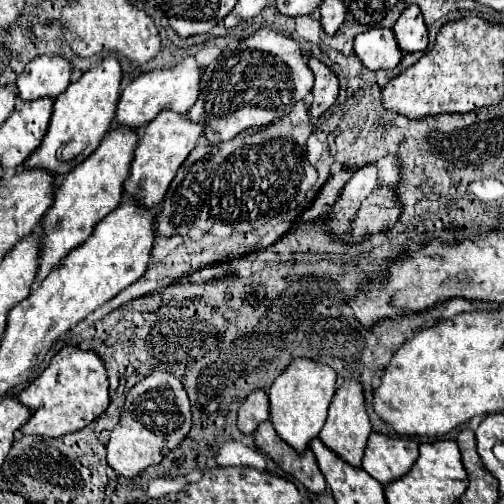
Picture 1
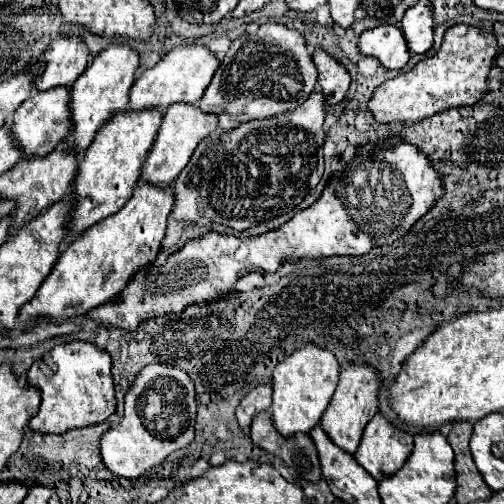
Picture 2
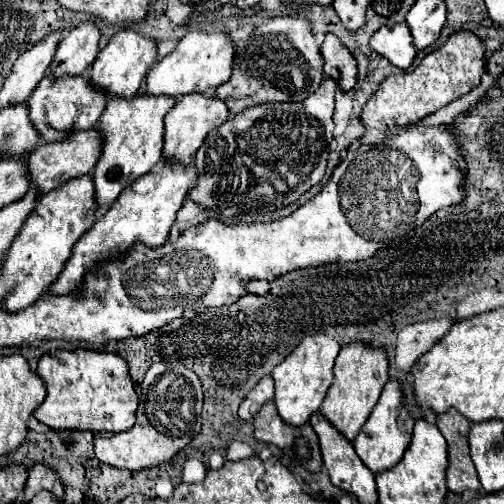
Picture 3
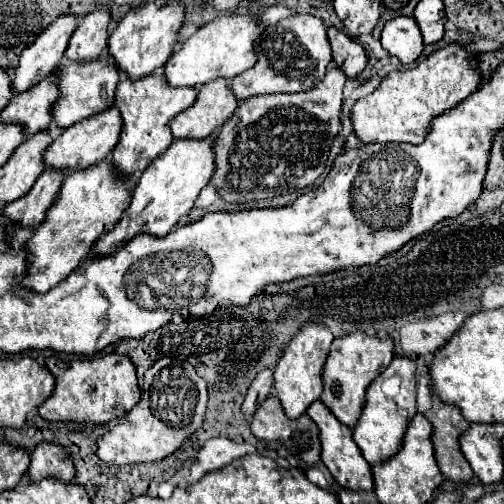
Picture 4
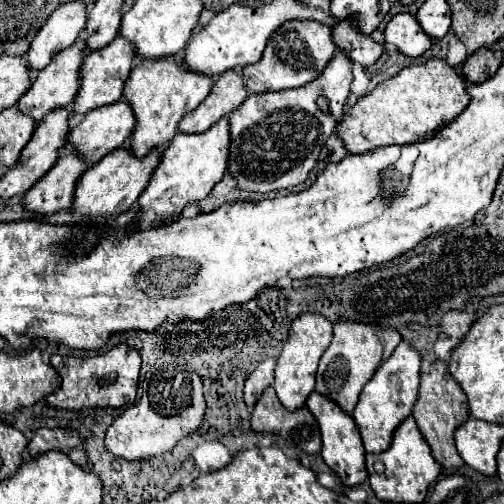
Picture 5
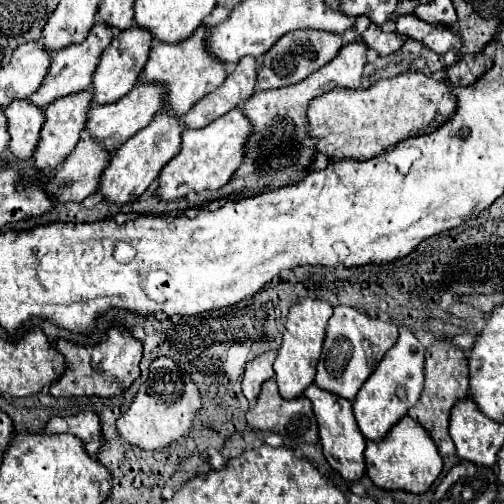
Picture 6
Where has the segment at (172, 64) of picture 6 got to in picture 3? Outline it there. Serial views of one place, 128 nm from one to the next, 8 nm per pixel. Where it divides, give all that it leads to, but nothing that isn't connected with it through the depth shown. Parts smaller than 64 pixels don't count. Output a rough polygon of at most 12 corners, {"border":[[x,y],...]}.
{"border":[[110,96],[98,130],[96,202],[162,160],[170,96]]}

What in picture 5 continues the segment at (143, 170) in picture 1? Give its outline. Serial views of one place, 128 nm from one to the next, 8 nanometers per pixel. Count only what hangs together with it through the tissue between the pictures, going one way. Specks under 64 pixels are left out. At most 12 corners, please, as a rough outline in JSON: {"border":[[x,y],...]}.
{"border":[[242,76],[216,78],[206,100],[180,120],[186,134],[204,132],[246,100]]}

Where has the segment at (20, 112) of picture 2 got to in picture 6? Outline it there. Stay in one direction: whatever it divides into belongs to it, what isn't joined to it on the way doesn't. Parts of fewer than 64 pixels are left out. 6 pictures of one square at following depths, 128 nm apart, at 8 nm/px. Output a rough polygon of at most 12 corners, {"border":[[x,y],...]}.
{"border":[[132,26],[112,38],[94,72],[94,102],[126,96],[152,36]]}

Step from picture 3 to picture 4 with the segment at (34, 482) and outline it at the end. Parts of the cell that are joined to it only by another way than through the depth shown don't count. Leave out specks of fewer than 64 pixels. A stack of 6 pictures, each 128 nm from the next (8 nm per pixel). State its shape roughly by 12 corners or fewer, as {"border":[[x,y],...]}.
{"border":[[44,442],[30,454],[28,476],[70,482],[72,456],[60,444]]}

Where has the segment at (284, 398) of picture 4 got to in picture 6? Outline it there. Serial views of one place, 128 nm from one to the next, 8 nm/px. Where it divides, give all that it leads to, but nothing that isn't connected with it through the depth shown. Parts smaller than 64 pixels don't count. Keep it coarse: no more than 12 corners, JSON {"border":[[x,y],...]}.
{"border":[[332,306],[290,308],[274,362],[286,400],[314,382]]}

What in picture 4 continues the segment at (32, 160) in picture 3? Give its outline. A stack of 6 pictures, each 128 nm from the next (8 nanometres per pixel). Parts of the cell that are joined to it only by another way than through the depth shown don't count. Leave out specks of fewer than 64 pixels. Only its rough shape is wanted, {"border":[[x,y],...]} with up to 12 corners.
{"border":[[116,108],[66,128],[44,152],[46,166],[84,170],[120,138]]}

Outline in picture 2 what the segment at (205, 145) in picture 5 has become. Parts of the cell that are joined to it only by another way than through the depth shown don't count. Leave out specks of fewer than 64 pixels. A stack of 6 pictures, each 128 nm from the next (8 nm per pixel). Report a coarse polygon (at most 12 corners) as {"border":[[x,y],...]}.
{"border":[[138,184],[66,244],[18,316],[64,320],[156,260],[172,186]]}

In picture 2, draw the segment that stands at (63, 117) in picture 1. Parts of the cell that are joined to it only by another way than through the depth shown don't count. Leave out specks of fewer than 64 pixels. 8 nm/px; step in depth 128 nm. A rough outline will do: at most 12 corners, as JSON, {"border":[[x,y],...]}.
{"border":[[110,44],[70,90],[68,148],[128,110],[140,56]]}

